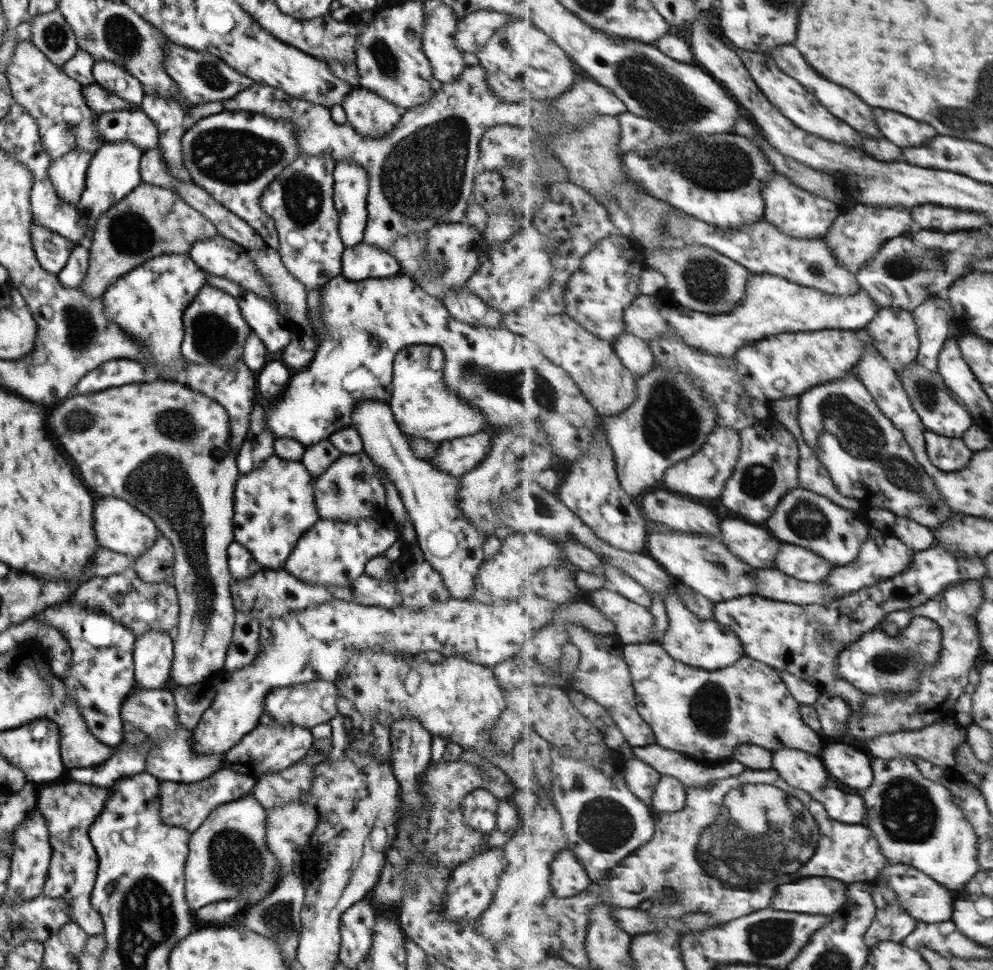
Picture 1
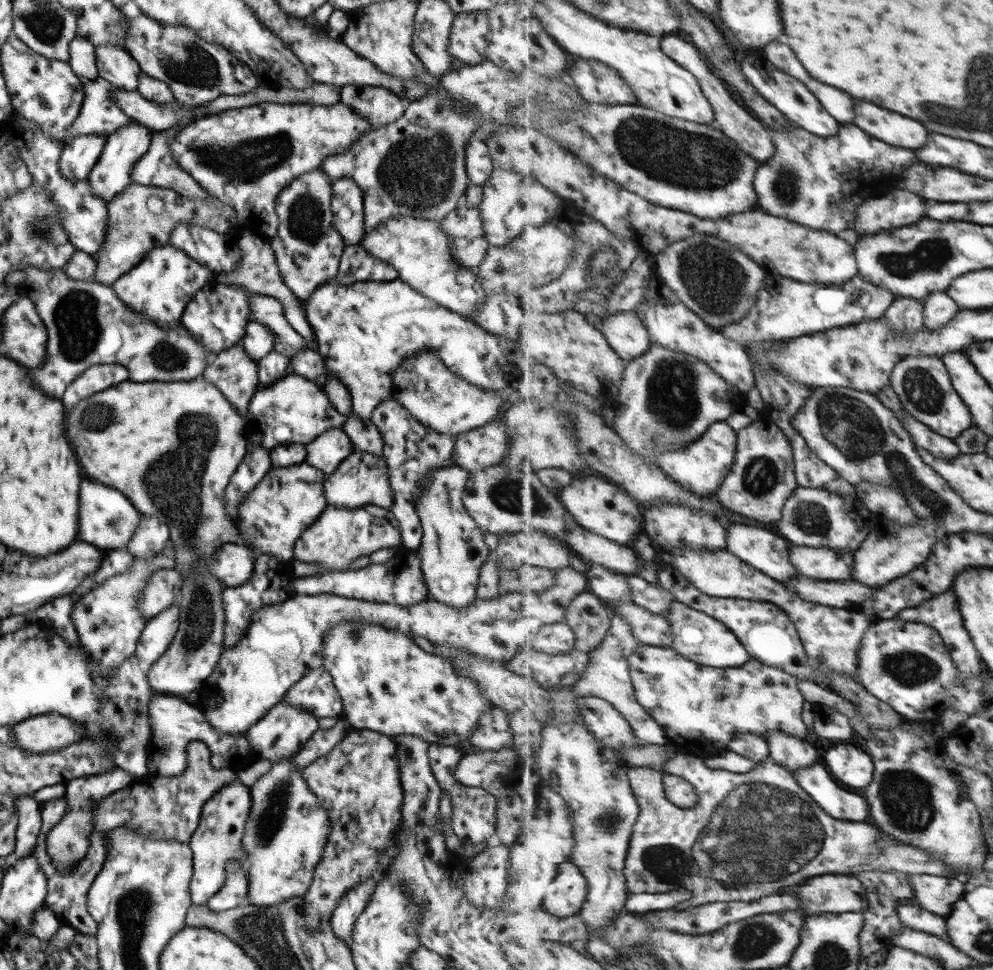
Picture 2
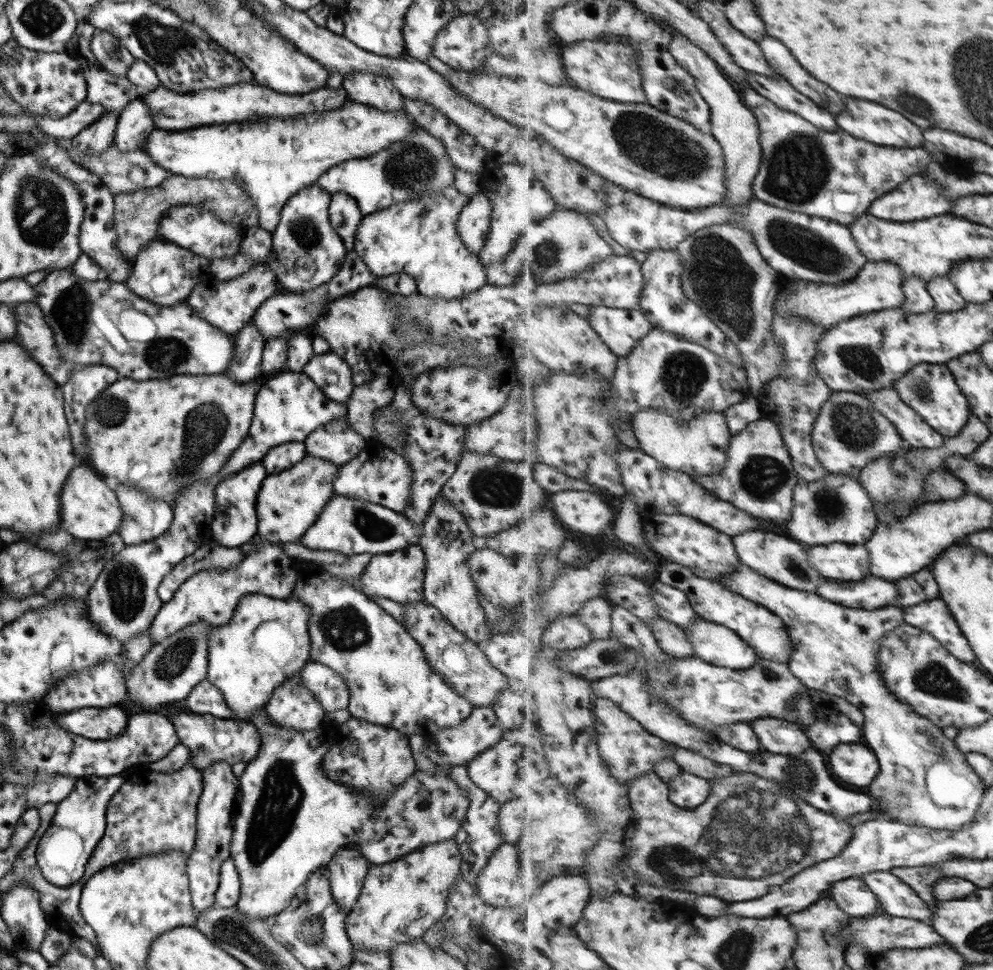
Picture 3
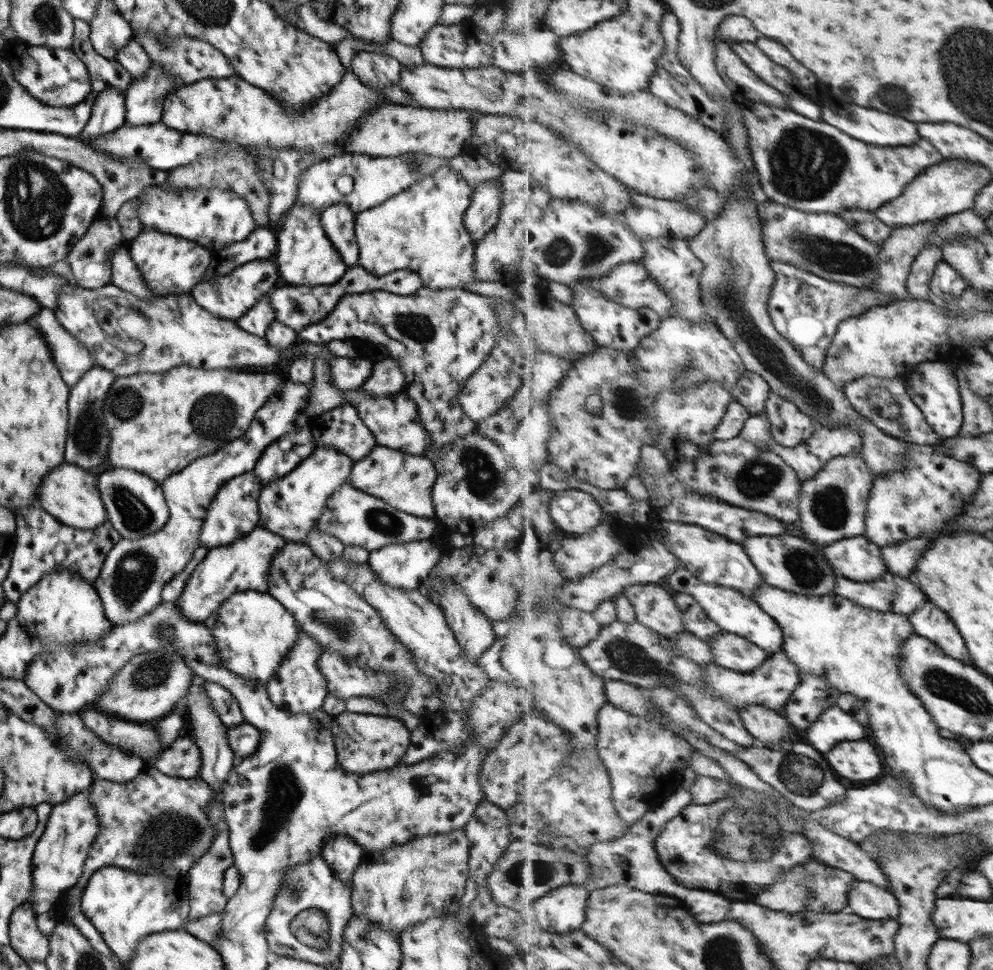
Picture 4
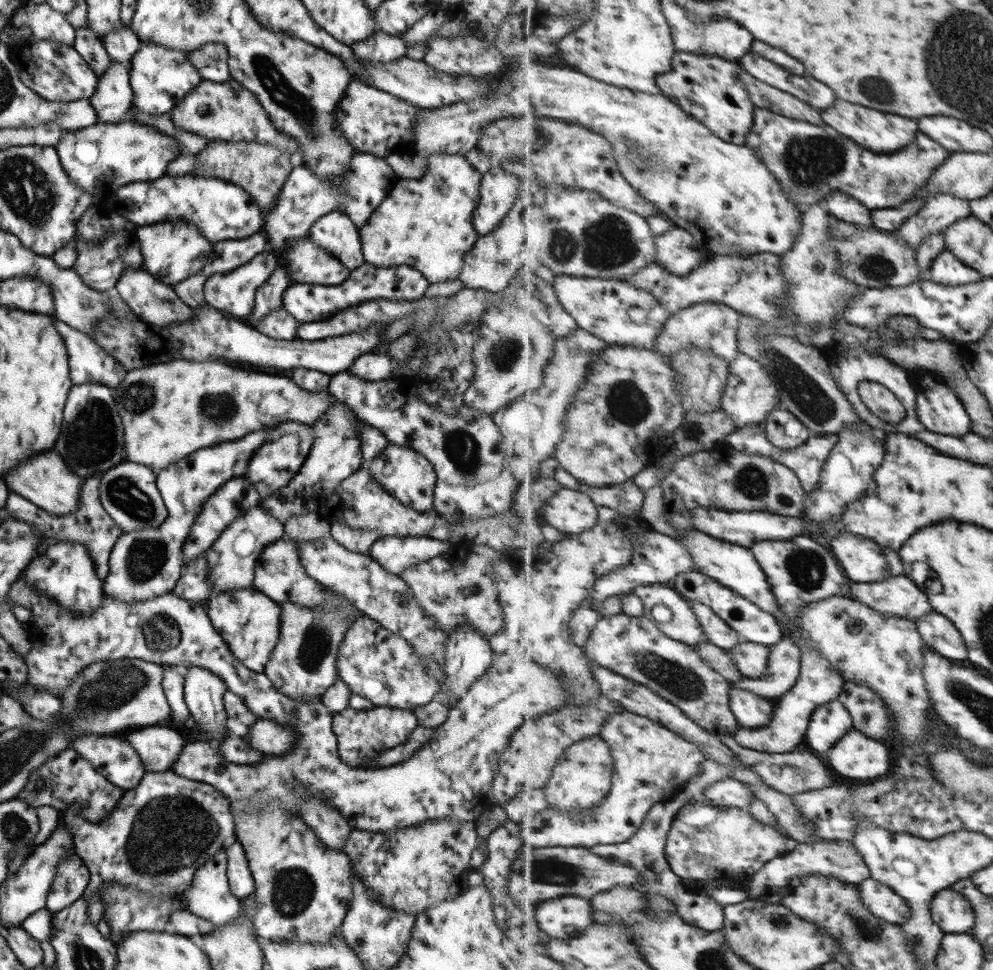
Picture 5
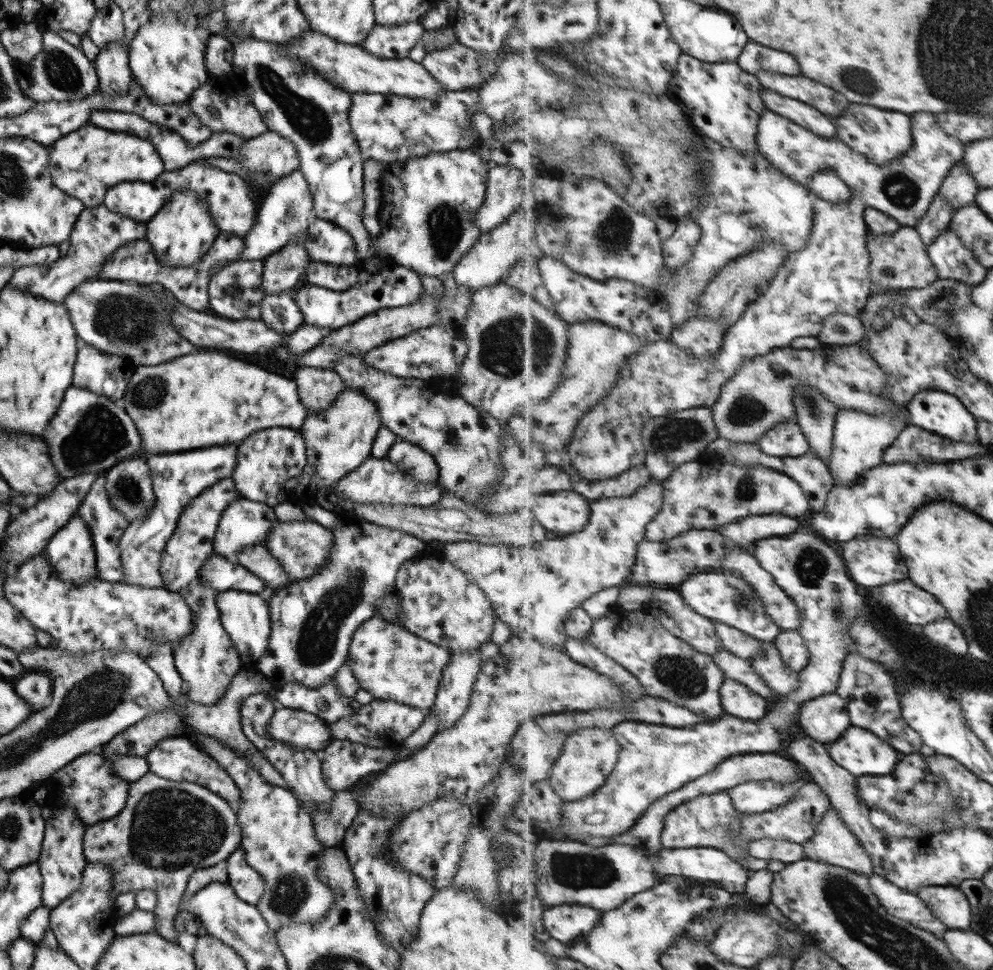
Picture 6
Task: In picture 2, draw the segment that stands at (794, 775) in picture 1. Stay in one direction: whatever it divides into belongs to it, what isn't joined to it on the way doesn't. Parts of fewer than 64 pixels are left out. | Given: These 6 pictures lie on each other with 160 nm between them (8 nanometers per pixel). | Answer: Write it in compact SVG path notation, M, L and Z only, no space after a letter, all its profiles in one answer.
M771 730L765 739L770 746L771 761L792 772L809 768L819 760L817 750L813 748L813 740L787 734L783 730Z

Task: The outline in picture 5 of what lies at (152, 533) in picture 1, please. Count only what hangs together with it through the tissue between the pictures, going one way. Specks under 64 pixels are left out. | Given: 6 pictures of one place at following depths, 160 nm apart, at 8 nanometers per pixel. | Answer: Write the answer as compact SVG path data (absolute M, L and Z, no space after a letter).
M45 452L33 456L31 460L23 462L4 476L3 482L11 493L26 498L31 504L51 515L63 516L75 512L80 504L82 477L74 475L57 453Z

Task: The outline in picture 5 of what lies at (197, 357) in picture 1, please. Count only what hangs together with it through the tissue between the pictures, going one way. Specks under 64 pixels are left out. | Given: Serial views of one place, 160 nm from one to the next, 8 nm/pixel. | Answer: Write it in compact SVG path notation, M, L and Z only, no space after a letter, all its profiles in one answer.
M271 252L256 254L250 262L245 262L242 266L227 273L216 273L209 276L202 290L204 301L206 305L209 305L212 309L217 309L229 318L247 316L254 305L255 291L269 279L269 275L275 271L275 268L277 268L277 262Z

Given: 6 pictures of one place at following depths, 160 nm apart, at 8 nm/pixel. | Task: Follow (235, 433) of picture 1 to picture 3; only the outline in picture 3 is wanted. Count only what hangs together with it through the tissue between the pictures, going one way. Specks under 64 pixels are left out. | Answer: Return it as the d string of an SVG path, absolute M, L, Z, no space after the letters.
M251 319L233 335L232 341L232 357L223 373L233 382L251 382L261 374L260 358L265 340Z

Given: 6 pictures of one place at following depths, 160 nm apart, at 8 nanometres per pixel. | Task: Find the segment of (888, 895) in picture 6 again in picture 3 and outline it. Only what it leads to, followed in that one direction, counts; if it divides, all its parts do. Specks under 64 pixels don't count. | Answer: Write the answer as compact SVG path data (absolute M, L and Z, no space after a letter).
M861 877L846 878L831 884L828 892L834 895L835 902L852 917L869 917L877 913L882 903L879 896L867 886L866 880Z

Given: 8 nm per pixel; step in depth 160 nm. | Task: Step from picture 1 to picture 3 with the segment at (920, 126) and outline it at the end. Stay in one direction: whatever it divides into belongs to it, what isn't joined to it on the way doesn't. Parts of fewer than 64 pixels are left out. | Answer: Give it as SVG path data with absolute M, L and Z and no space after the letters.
M849 98L845 112L841 112L839 116L836 116L836 119L838 126L841 126L842 130L847 130L849 134L853 134L857 138L863 138L863 140L869 140L874 144L907 148L907 146L923 146L923 142L925 142L923 130L915 122L911 122L903 114L899 114L899 112L891 110L891 108L885 108L881 104L875 104L875 102Z

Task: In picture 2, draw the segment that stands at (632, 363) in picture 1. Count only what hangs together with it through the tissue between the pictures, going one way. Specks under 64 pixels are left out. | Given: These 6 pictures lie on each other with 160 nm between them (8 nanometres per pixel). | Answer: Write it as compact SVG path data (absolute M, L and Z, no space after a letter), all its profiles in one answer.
M637 311L607 315L604 317L604 327L601 330L617 354L626 361L642 357L653 343L650 331Z

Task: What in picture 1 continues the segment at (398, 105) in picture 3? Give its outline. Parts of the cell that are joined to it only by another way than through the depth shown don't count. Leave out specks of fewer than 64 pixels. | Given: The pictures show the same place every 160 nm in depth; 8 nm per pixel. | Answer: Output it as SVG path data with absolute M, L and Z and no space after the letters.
M358 86L345 95L341 106L346 124L353 127L355 133L371 139L387 135L399 122L401 115L393 103Z

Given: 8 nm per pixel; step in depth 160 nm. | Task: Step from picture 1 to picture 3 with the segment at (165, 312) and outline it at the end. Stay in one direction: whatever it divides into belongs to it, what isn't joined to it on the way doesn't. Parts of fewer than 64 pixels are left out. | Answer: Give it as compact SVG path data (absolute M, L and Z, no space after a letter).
M160 238L143 246L131 264L131 274L122 283L135 296L161 306L171 306L185 300L191 289L209 275L210 269L209 259Z

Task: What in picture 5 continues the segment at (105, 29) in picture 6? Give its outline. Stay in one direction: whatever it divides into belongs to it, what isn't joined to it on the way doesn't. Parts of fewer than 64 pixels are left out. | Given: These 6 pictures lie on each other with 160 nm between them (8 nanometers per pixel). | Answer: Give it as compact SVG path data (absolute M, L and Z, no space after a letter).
M124 25L108 32L101 38L101 42L109 58L125 66L129 66L130 60L140 47L140 40Z

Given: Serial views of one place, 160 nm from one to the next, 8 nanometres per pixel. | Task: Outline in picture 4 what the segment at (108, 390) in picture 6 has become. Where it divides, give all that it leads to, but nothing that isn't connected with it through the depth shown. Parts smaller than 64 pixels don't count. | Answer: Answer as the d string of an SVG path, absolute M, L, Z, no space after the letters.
M41 307L27 319L27 324L38 330L46 342L53 356L52 361L68 387L73 386L86 370L96 365L93 352L70 336L57 322L53 310Z

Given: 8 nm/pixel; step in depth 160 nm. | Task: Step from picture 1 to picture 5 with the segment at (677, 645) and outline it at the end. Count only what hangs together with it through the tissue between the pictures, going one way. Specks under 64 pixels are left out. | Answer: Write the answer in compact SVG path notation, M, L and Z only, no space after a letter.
M742 641L737 648L731 648L728 652L744 677L749 677L750 679L762 678L769 674L771 656L771 648L769 646L764 646L755 642Z

